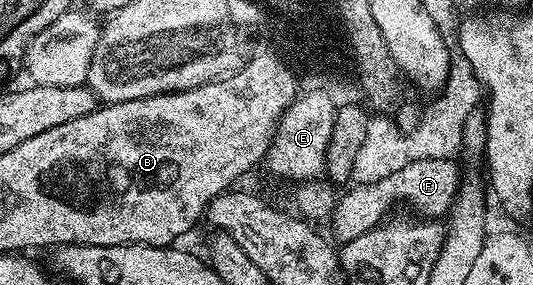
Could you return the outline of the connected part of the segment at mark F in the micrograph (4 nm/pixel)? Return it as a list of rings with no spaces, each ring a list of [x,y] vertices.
[[[455,159],[422,160],[411,162],[408,166],[390,174],[380,181],[366,183],[365,188],[349,187],[344,197],[335,201],[330,224],[336,227],[336,236],[340,242],[347,242],[366,234],[372,228],[380,227],[384,216],[401,200],[413,208],[420,218],[444,218],[452,210],[456,193],[460,191],[462,175]]]

